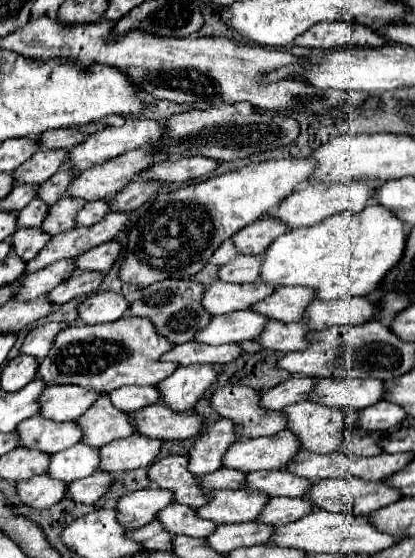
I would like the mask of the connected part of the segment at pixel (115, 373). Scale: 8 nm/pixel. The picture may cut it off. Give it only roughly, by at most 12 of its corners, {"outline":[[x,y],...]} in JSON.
{"outline":[[150,319],[62,329],[36,379],[102,395],[178,367]]}

